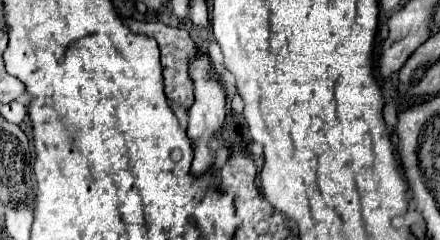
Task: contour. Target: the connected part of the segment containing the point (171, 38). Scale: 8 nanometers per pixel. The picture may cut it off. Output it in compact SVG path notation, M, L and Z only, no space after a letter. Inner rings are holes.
M125 18L127 28L131 28L131 32L135 34L145 34L149 38L155 38L161 50L161 64L163 64L163 76L165 76L165 96L171 102L177 102L181 108L189 110L191 102L195 102L193 96L193 82L191 82L191 74L189 74L189 64L191 58L197 56L197 44L195 40L189 36L189 32L185 28L169 28L161 22L139 22L135 18Z

